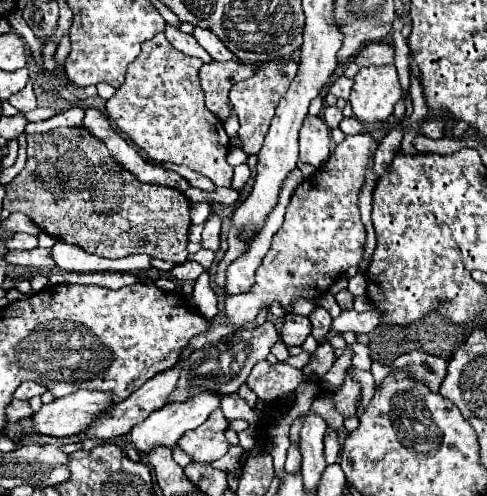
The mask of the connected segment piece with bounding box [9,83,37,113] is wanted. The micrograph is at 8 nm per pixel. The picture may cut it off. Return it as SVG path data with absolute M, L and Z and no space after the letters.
M29 83L23 91L19 91L17 95L9 97L9 103L11 103L15 109L19 109L21 113L27 113L27 111L37 109L37 101L35 101L35 93L33 93L31 83Z

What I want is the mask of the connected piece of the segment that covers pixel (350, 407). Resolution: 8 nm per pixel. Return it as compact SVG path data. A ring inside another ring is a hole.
M345 377L345 383L343 383L341 389L333 395L335 405L337 405L337 409L343 413L343 417L349 417L349 415L355 413L355 403L357 403L357 395L359 395L359 393L361 393L359 385L357 385L353 379Z

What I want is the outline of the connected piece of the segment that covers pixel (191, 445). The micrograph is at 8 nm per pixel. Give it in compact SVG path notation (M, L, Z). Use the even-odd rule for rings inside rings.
M215 409L201 427L185 433L185 437L181 437L177 445L187 455L191 455L193 461L211 463L215 459L221 459L229 449L229 443L225 439L227 427L229 421L221 413L221 409Z

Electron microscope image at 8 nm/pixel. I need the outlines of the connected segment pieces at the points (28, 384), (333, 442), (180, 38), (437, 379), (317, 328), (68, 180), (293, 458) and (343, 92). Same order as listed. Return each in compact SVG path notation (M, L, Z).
M25 381L25 383L21 383L21 385L17 387L17 391L15 391L15 399L29 401L31 397L35 397L35 395L43 395L45 391L47 391L45 385L35 383L35 381Z
M327 429L325 433L325 459L327 463L335 463L339 455L339 441L337 441L337 431L335 429Z
M167 25L167 29L165 29L165 37L167 37L167 39L171 41L171 45L177 47L181 53L185 53L185 55L193 55L193 57L199 57L203 63L213 61L213 59L209 57L209 53L207 53L205 49L201 49L201 45L197 45L197 41L195 41L193 35L185 35L185 33L181 33L179 29Z
M411 351L401 357L397 357L391 363L391 369L407 369L413 377L427 383L433 393L439 391L439 385L443 383L447 375L447 359L427 355L423 351Z
M317 307L317 311L313 311L311 315L309 315L309 319L311 319L311 323L313 323L313 337L315 337L315 341L319 343L319 345L323 345L325 341L327 341L327 333L331 331L331 315L329 315L329 311L327 309L323 309L323 307Z
M61 127L43 135L27 135L27 165L7 185L3 207L23 211L39 229L59 241L83 247L87 253L105 259L119 259L135 253L173 263L187 259L187 235L191 227L191 201L177 189L141 183L135 175L125 171L107 151L105 143L91 135L85 127Z
M293 443L287 451L287 461L285 461L285 471L287 473L297 473L301 469L301 453L299 453L299 445Z
M337 77L335 83L329 87L329 93L333 93L335 97L343 97L347 101L351 85L353 85L353 81L349 77Z

